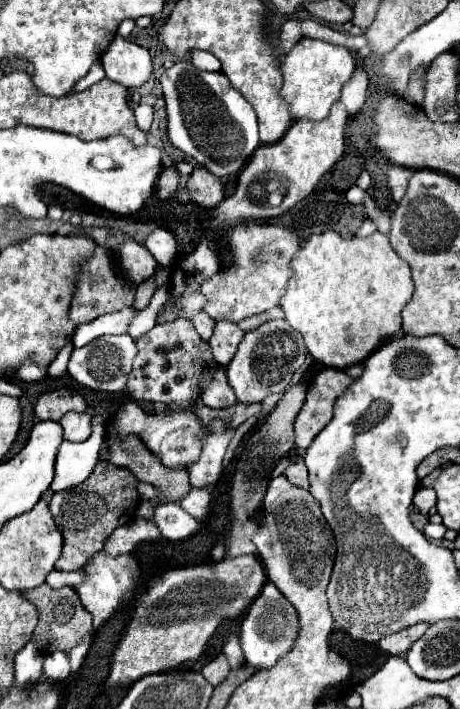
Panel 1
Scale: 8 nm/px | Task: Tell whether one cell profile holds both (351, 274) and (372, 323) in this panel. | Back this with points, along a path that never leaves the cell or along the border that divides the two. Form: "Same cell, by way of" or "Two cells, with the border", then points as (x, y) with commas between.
Same cell, by way of (363, 298)

